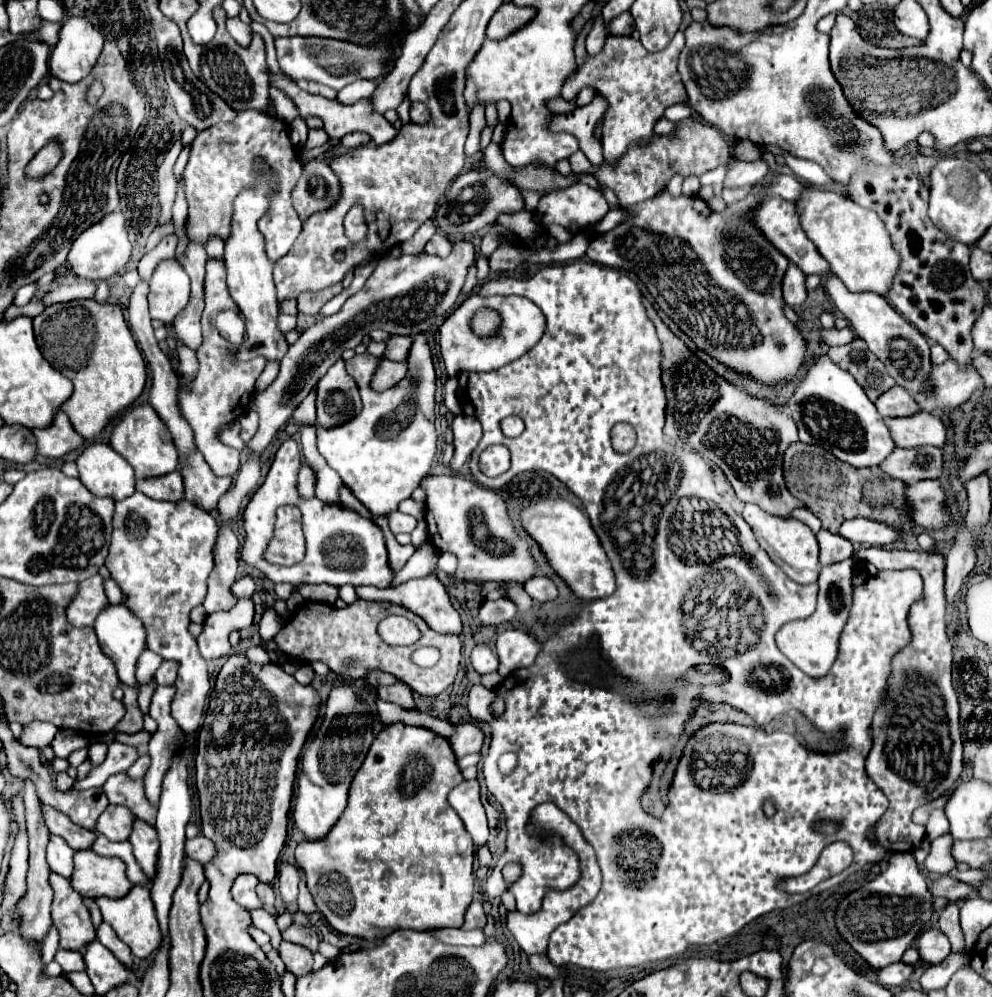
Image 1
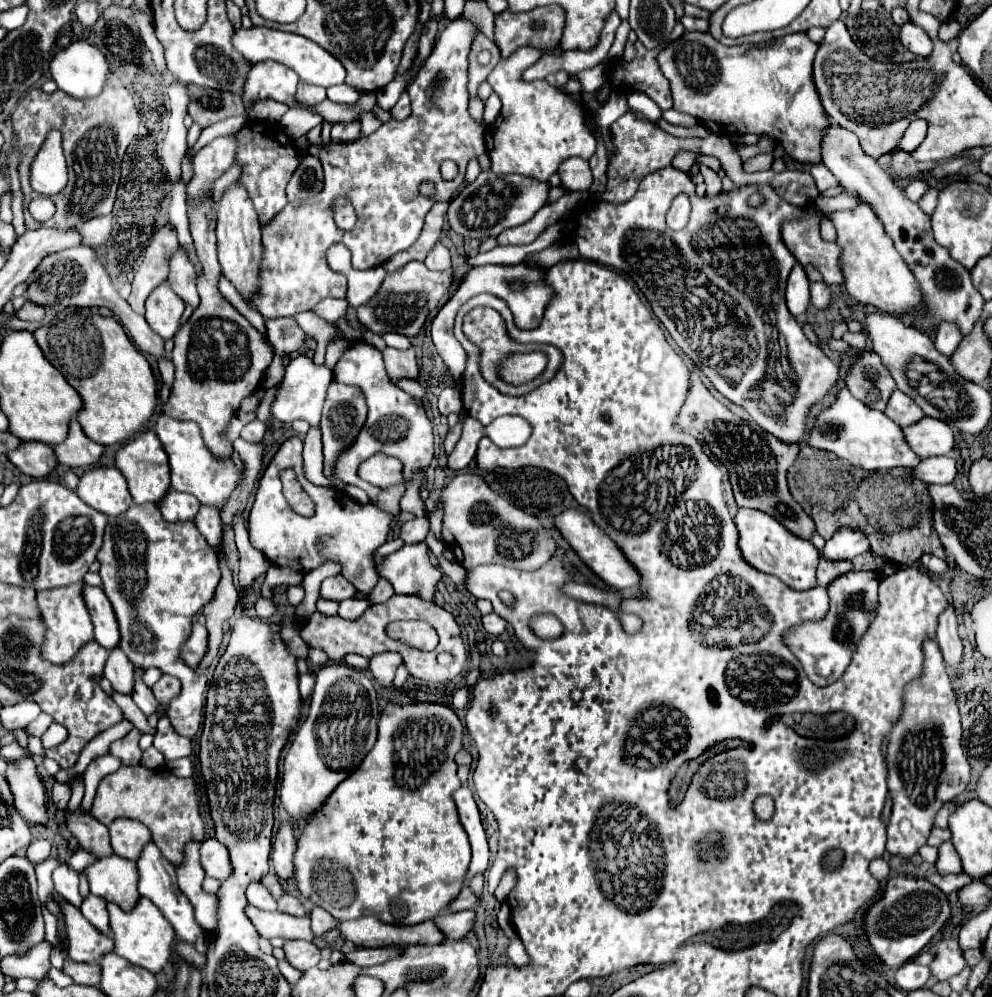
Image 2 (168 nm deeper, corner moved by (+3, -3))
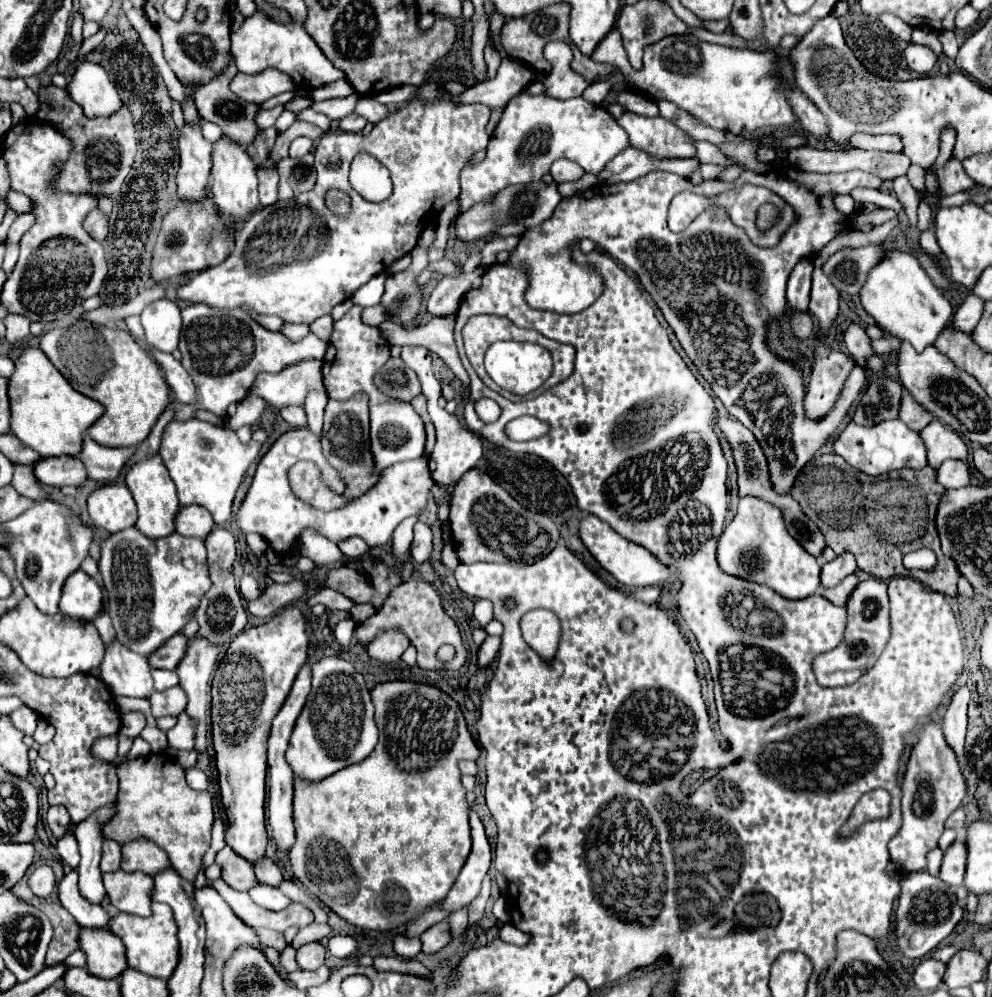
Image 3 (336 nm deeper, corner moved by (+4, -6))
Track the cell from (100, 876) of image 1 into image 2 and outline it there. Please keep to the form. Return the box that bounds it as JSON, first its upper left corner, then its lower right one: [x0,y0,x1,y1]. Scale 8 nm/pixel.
[84,855,140,911]

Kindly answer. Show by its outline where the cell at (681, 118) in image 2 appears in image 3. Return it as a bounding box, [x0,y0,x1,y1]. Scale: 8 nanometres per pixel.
[615,92,657,118]

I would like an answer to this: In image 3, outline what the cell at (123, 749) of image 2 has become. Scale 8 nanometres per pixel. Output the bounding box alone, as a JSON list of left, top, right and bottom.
[119,712,145,738]

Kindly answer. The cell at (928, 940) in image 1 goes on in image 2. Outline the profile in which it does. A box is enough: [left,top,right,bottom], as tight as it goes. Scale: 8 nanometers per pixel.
[930,939,966,981]

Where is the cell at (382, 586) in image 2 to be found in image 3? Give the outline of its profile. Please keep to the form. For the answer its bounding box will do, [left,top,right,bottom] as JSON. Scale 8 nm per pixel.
[349,604,375,624]

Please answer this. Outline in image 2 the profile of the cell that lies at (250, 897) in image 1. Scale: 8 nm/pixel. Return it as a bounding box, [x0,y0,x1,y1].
[246,883,276,911]

